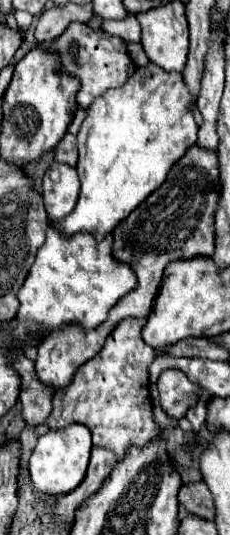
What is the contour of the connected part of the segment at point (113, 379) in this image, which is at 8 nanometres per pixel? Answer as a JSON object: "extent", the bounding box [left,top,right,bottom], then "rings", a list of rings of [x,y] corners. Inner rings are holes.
{"extent":[45,317,161,461],"rings":[[[145,317],[123,319],[107,337],[103,349],[77,369],[71,385],[53,395],[53,411],[45,419],[49,429],[55,431],[71,423],[81,423],[89,427],[93,445],[109,449],[117,461],[125,459],[129,447],[143,447],[161,437],[161,427],[153,419],[153,405],[147,389],[149,365],[155,359],[155,351],[141,339],[145,321]]]}

